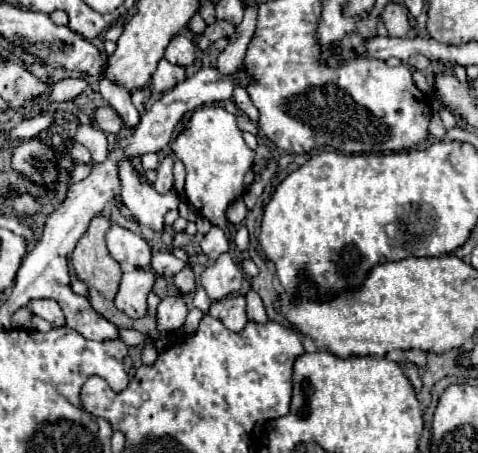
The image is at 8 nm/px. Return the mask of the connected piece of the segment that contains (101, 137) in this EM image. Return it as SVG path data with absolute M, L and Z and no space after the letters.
M87 122L79 124L79 128L75 132L75 140L79 140L79 144L83 144L85 148L89 148L95 164L103 162L107 158L107 154L109 154L105 132L99 130L99 128L95 128L93 124L87 124Z

